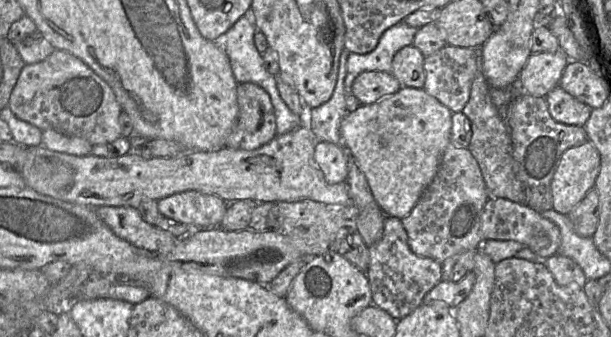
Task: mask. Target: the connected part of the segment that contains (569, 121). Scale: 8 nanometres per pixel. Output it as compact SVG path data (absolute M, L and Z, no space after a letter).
M559 85L545 96L551 117L566 125L583 126L590 117L592 108L580 102Z

